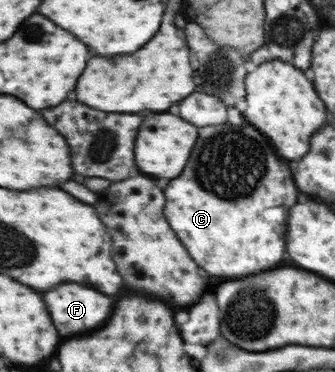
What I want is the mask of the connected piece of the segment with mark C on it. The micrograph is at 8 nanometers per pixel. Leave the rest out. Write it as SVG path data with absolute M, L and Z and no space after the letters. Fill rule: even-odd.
M227 123L199 129L199 145L183 169L183 177L175 177L165 187L163 216L177 239L187 249L189 257L195 257L207 273L215 277L245 277L259 271L279 267L285 253L287 209L297 201L297 189L293 185L287 165L275 155L269 141L255 131L254 126L229 127Z

